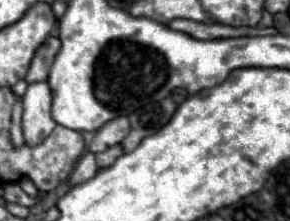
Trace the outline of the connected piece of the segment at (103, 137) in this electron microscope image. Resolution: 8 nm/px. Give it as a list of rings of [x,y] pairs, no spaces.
[[[116,117],[114,121],[108,121],[98,133],[94,135],[92,143],[88,145],[90,153],[100,153],[106,151],[112,145],[118,145],[126,135],[130,133],[130,121],[128,117]]]

